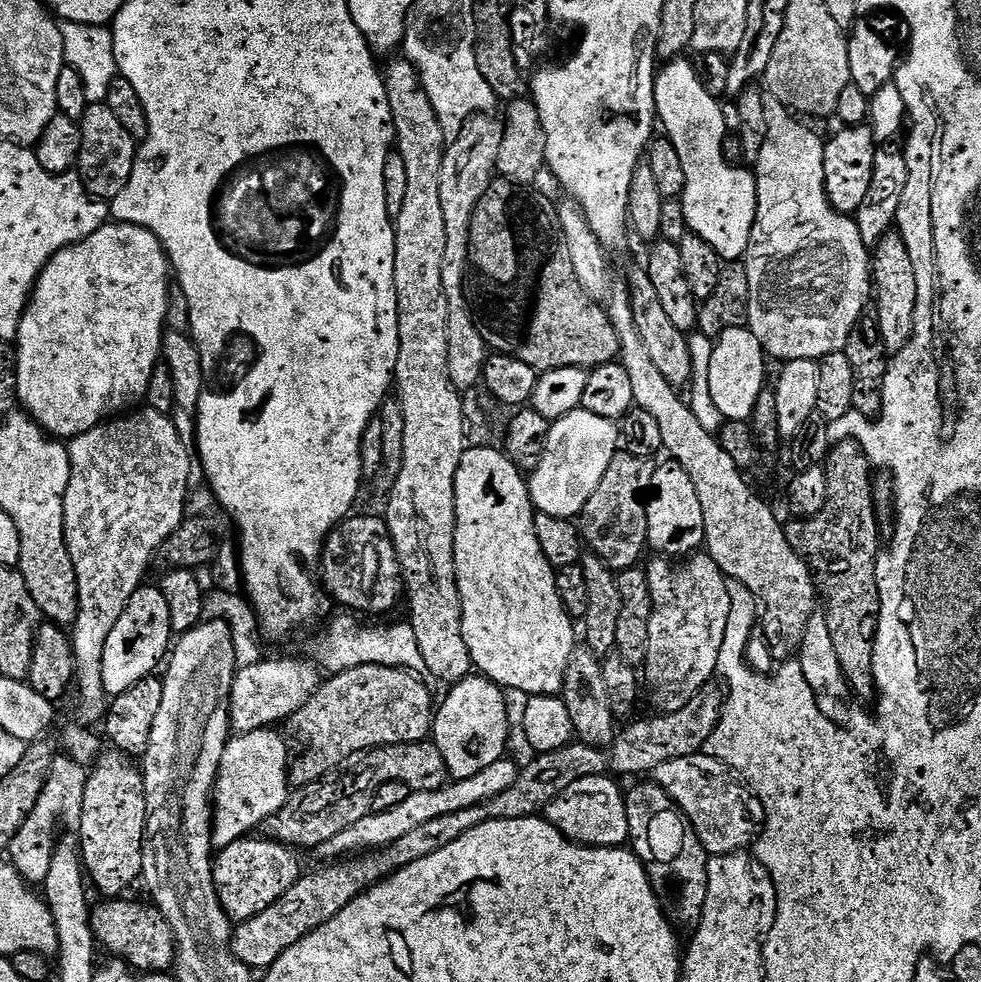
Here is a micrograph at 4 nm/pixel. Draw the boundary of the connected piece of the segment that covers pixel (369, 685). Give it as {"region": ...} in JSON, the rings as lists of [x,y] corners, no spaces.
{"region":[[[364,665],[329,675],[321,683],[319,692],[294,713],[290,721],[292,732],[308,746],[308,756],[316,760],[316,772],[304,760],[293,759],[290,780],[293,785],[317,783],[318,777],[328,778],[337,771],[343,760],[367,753],[373,748],[391,744],[419,744],[429,739],[434,719],[432,692],[419,675],[402,668]]]}

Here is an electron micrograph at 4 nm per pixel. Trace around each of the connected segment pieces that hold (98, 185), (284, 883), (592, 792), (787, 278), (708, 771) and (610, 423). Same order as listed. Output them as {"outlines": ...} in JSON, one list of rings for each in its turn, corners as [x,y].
{"outlines":[[[[92,102],[84,110],[84,115],[80,117],[79,127],[81,132],[81,148],[78,159],[78,175],[81,182],[86,186],[86,190],[91,196],[97,200],[111,200],[120,194],[123,188],[127,188],[130,174],[136,167],[136,150],[138,141],[130,135],[126,130],[126,126],[122,126],[122,122],[118,122],[118,118],[114,114],[114,110],[110,110],[107,103]]],[[[241,838],[233,844],[224,844],[221,852],[219,849],[214,856],[212,885],[233,922],[249,920],[274,906],[274,902],[278,902],[302,875],[300,860],[296,857],[299,855],[289,845],[267,838],[252,839]]],[[[605,774],[594,778],[582,778],[582,782],[574,782],[558,798],[548,803],[546,819],[556,827],[567,840],[573,840],[575,844],[586,844],[590,848],[618,848],[629,843],[628,815],[624,805],[625,793],[615,784],[617,781],[611,775]]],[[[808,128],[798,129],[796,136],[800,139],[800,149],[797,152],[771,152],[771,147],[765,146],[754,163],[757,220],[754,222],[752,241],[749,242],[746,255],[750,278],[746,324],[769,357],[783,362],[818,362],[826,354],[844,351],[853,326],[869,307],[873,295],[870,248],[862,242],[862,234],[855,219],[836,211],[828,201],[824,189],[825,141]]],[[[707,754],[674,758],[670,762],[662,762],[662,766],[653,769],[650,776],[655,784],[666,790],[666,794],[670,794],[670,798],[680,807],[685,818],[692,823],[692,829],[700,835],[704,849],[712,856],[743,851],[757,839],[764,819],[764,807],[756,799],[756,793],[741,783],[721,760]]],[[[575,408],[561,420],[551,421],[544,453],[536,469],[527,477],[532,507],[539,515],[572,520],[583,513],[590,494],[598,490],[602,474],[610,466],[622,444],[617,421],[598,418],[585,408]]]]}

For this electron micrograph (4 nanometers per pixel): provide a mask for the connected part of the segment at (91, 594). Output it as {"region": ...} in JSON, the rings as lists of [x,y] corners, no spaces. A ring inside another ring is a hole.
{"region":[[[144,408],[133,416],[124,415],[128,414],[105,419],[82,435],[71,437],[67,445],[72,469],[64,495],[64,537],[76,575],[78,601],[76,621],[70,626],[70,635],[76,663],[74,688],[80,691],[79,719],[88,726],[99,725],[106,715],[106,693],[102,682],[106,638],[110,638],[114,622],[122,618],[122,610],[126,610],[132,595],[145,583],[148,563],[153,563],[166,538],[170,538],[186,519],[184,503],[188,500],[188,475],[192,472],[192,464],[194,468],[193,457],[192,460],[188,457],[188,448],[170,417],[163,416],[156,408]]]}

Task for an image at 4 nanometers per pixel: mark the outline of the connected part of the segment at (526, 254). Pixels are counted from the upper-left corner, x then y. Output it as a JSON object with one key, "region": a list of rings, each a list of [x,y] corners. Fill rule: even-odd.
{"region":[[[503,178],[493,179],[492,185],[486,190],[486,194],[482,194],[482,198],[478,202],[478,206],[474,210],[474,214],[472,215],[472,221],[470,222],[470,226],[468,227],[468,260],[470,261],[471,267],[472,264],[476,267],[476,273],[471,273],[470,283],[466,288],[466,296],[470,301],[470,315],[473,320],[476,322],[476,328],[482,334],[482,338],[484,339],[485,344],[488,345],[489,349],[493,353],[499,354],[501,356],[513,356],[514,358],[518,358],[518,362],[526,362],[526,366],[530,366],[531,368],[536,369],[537,373],[543,374],[545,372],[553,372],[554,370],[558,370],[559,368],[582,368],[585,370],[591,370],[593,368],[597,368],[598,366],[602,366],[603,364],[611,364],[613,361],[619,357],[620,354],[620,343],[618,342],[618,334],[614,330],[614,326],[610,322],[610,318],[608,317],[607,311],[602,307],[599,308],[599,303],[594,302],[593,297],[590,297],[586,294],[586,290],[582,290],[582,282],[578,282],[578,277],[574,274],[574,268],[570,262],[570,256],[567,254],[566,242],[564,241],[564,236],[561,232],[560,225],[557,223],[557,205],[553,202],[550,197],[543,196],[540,192],[535,192],[537,189],[532,186],[525,186],[523,184],[515,184],[512,180],[506,180]]]}

